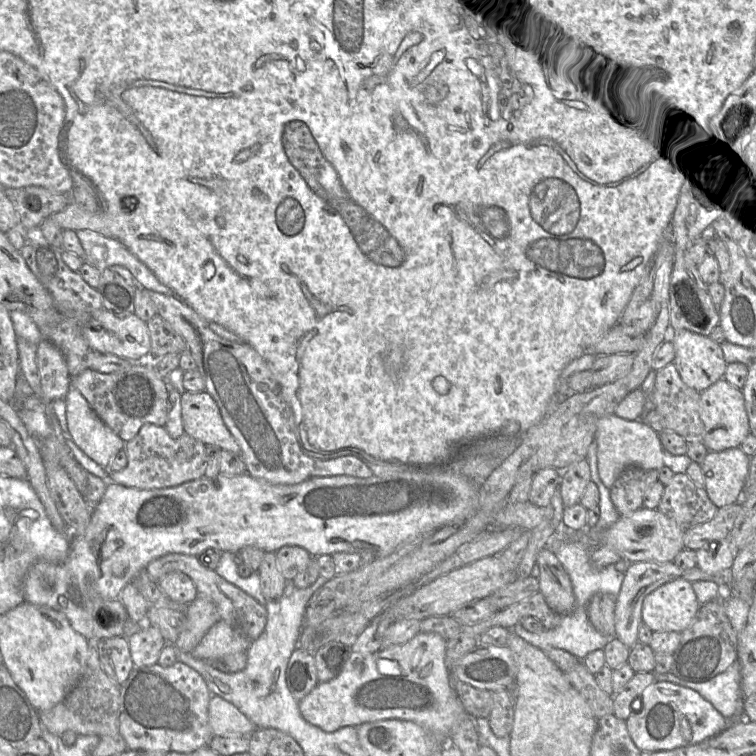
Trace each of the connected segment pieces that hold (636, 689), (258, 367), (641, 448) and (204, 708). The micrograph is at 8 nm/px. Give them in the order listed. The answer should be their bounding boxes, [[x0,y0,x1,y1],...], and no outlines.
[[613,672,656,721],[148,291,372,485],[594,414,665,489],[119,661,214,753]]

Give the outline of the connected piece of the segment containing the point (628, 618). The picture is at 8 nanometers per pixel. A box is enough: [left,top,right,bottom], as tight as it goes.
[615,562,732,649]

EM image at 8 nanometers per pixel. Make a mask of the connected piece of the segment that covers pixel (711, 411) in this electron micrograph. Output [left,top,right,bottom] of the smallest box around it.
[700,377,750,451]

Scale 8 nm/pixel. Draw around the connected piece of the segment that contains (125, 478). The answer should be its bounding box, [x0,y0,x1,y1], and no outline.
[108,424,205,490]

